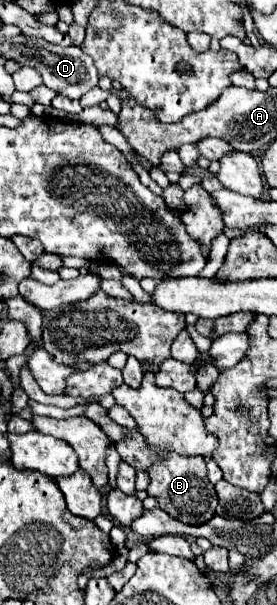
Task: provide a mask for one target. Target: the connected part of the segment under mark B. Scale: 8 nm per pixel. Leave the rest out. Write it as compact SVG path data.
M169 453L163 461L153 463L149 469L149 487L147 495L155 497L159 509L173 515L177 521L185 525L203 525L215 515L215 507L219 503L215 487L207 479L207 469L203 457L185 457L177 453Z

